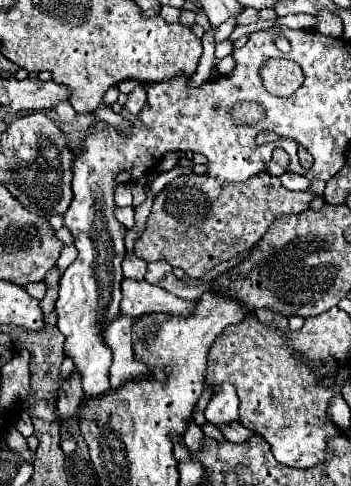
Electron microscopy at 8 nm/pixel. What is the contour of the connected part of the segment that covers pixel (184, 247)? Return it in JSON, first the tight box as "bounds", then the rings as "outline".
{"bounds":[134,148,316,278],"outline":[[[277,148],[273,151],[272,159],[265,169],[246,182],[224,182],[224,180],[206,176],[206,174],[198,176],[194,172],[174,178],[156,196],[152,212],[146,222],[148,228],[142,232],[140,240],[134,244],[134,254],[146,262],[166,260],[170,266],[182,268],[190,278],[202,278],[208,270],[212,270],[220,262],[226,262],[226,260],[238,256],[240,252],[252,248],[264,236],[264,232],[270,228],[270,224],[276,218],[280,218],[284,214],[300,214],[300,212],[308,210],[310,200],[316,196],[314,192],[310,192],[310,190],[292,192],[280,184],[280,176],[284,172],[288,172],[288,164],[290,164],[288,154],[282,148]]]}

